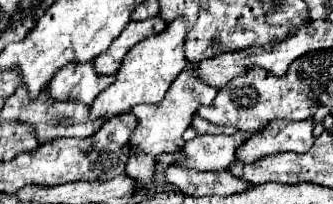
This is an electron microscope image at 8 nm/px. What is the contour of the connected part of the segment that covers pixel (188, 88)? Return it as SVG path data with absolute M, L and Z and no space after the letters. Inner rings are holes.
M187 63L181 75L173 81L165 99L155 105L135 105L131 111L137 115L137 127L131 133L131 143L135 145L135 155L129 157L127 175L135 179L137 187L147 187L155 175L155 157L161 153L177 153L183 149L183 133L189 127L191 117L197 113L199 105L209 105L217 91L199 79L199 71L195 71L197 63Z

